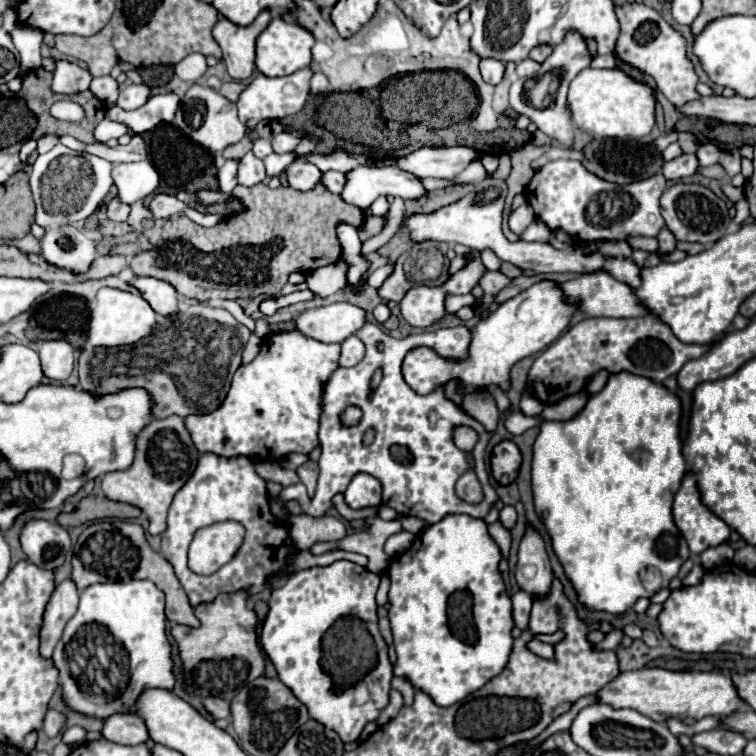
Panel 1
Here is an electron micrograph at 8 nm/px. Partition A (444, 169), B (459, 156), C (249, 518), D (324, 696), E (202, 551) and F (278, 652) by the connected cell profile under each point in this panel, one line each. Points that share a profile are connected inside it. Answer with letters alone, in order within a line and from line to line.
A B
C
D F
E

